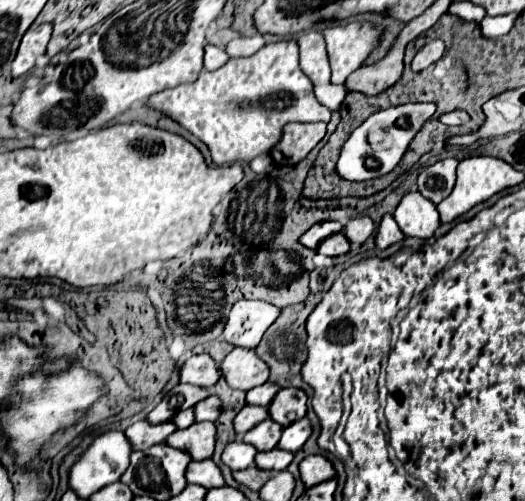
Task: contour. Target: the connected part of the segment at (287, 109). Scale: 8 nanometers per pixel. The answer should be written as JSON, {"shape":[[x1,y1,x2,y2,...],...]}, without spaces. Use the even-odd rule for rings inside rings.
{"shape":[[282,39,269,43,264,50,248,58,230,58,222,68,208,72,202,70,192,84,180,84,168,88,156,96,150,96,148,106,162,110,172,120,200,138,212,154,216,166,228,166,234,162,250,162,260,154,268,154,282,138,282,128,288,122,328,122,328,110,316,100,314,86,299,65,299,47,295,39]]}

